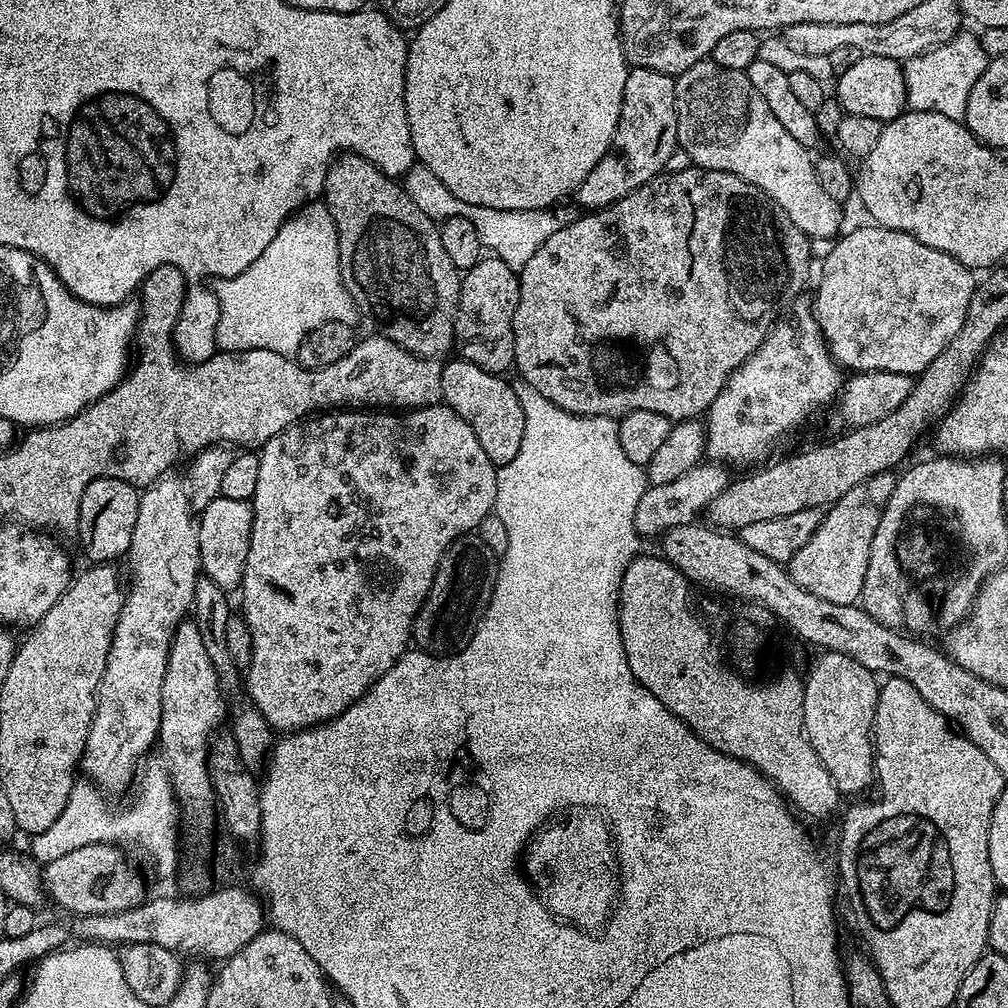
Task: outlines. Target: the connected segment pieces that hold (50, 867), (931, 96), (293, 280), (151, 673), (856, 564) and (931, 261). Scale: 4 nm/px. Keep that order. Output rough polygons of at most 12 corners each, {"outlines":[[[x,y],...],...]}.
{"outlines":[[[87,844],[47,861],[43,891],[73,916],[146,899],[121,849]],[[979,35],[903,61],[907,107],[963,121],[989,59]],[[323,202],[288,217],[216,280],[223,351],[295,357],[355,325]],[[188,490],[139,493],[82,772],[132,784],[200,551]],[[897,477],[858,482],[786,565],[826,602],[859,601]],[[875,222],[822,257],[814,315],[852,374],[919,377],[973,269]]]}

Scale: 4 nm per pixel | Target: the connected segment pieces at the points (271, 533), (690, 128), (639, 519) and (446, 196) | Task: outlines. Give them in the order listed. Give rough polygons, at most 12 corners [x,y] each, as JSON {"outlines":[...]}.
{"outlines":[[[447,404],[258,452],[239,591],[277,733],[409,647],[497,465]],[[747,71],[676,81],[677,145],[764,192],[812,240],[841,201]],[[701,462],[638,498],[642,538],[690,524],[730,483],[729,469]],[[412,167],[402,187],[431,220],[470,218],[481,245],[524,268],[563,228],[560,210],[503,212],[454,198]]]}

